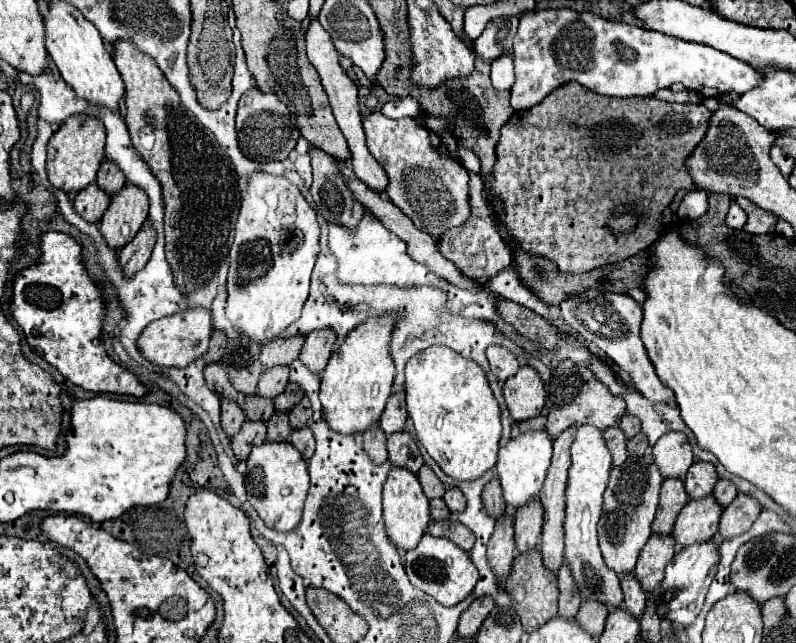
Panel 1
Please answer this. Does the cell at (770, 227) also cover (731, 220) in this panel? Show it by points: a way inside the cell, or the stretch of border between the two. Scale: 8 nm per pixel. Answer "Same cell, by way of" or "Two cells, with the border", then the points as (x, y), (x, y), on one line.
Two cells, with the border (734, 200), (744, 209), (747, 215), (747, 221), (743, 226), (743, 230)

